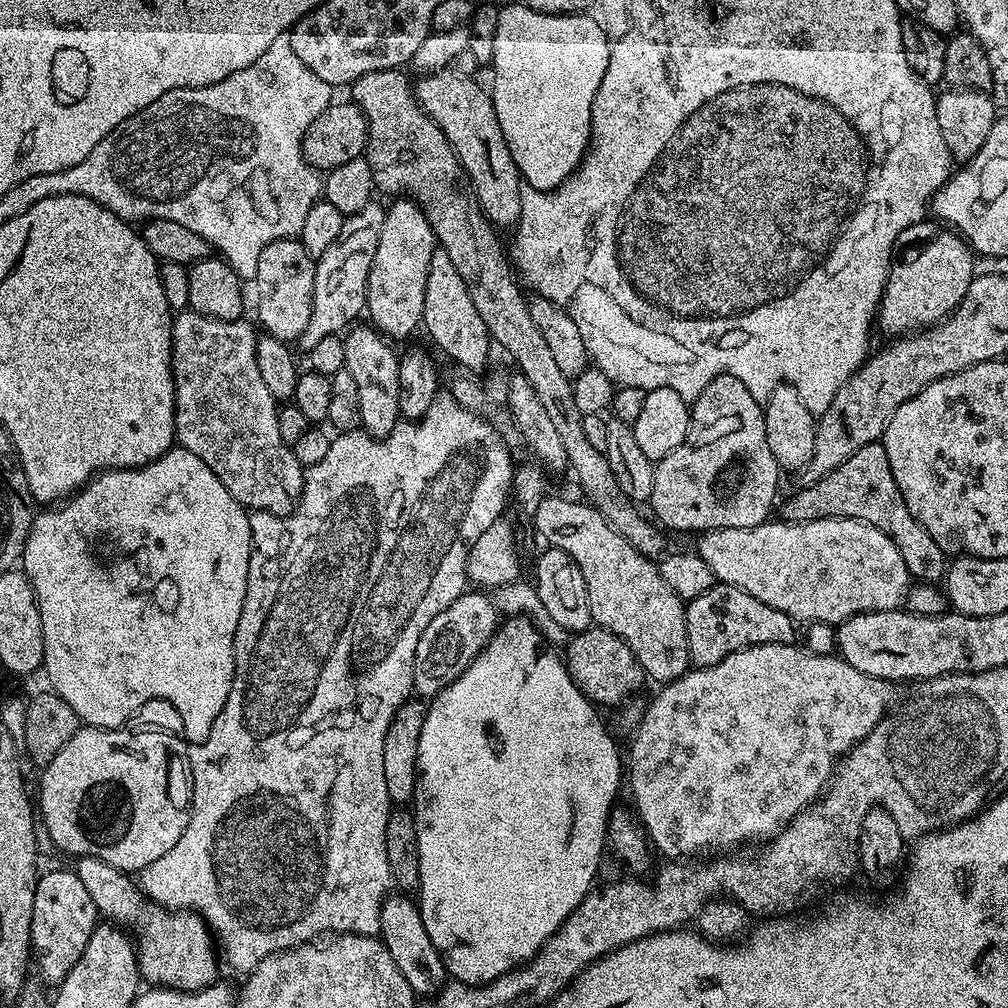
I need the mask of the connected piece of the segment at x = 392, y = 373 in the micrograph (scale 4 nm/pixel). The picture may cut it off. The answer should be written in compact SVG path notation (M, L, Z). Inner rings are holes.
M349 327L343 337L344 345L346 346L344 371L354 377L354 382L358 386L358 410L360 411L360 423L363 431L373 438L383 438L388 436L390 430L394 430L394 426L401 423L402 420L400 415L400 356L398 352L391 348L393 345L373 327L356 327Z

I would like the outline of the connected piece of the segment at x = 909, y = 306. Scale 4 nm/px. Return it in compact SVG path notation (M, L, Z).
M932 218L902 230L892 247L892 265L878 309L878 328L888 338L915 334L946 319L960 305L974 275L974 253L959 232Z

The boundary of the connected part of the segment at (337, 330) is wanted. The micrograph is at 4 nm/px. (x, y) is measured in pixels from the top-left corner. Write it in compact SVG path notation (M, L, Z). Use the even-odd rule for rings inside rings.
M373 202L367 204L361 212L345 219L342 226L342 234L340 239L334 242L334 246L330 246L330 250L326 250L316 260L316 277L314 278L314 298L312 299L312 313L310 314L310 322L306 324L306 330L300 335L298 341L301 349L307 350L314 347L321 338L327 336L335 336L343 333L345 329L353 323L352 320L356 315L365 311L368 303L368 275L370 274L370 266L374 262L374 254L376 247L380 241L382 228L384 226L385 209L379 208L379 203Z

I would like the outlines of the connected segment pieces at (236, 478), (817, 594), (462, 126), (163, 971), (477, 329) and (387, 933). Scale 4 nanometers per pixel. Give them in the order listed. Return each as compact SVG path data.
M180 310L175 313L172 322L172 373L176 378L176 438L175 443L181 448L190 450L190 454L198 454L214 474L234 494L234 498L245 509L257 512L272 512L275 516L287 516L299 505L300 496L304 493L305 465L298 462L298 458L292 453L292 445L284 441L284 430L278 426L278 402L270 394L266 382L262 382L262 373L258 370L258 358L256 357L257 329L247 324L247 319L219 320L203 316L191 310Z
M839 516L801 524L774 520L753 528L711 528L709 532L699 533L700 541L694 545L694 551L710 566L719 583L746 590L758 602L782 610L796 622L808 620L836 626L859 612L881 612L900 608L905 603L910 591L908 567L902 562L898 546L882 530L861 520L842 520Z
M445 70L443 72L430 72L419 77L420 81L417 79L414 84L414 91L416 94L416 101L419 102L420 107L424 109L426 113L433 122L440 127L442 134L446 134L446 138L450 142L452 149L458 154L460 159L460 164L466 170L466 174L470 178L470 182L474 186L476 191L476 197L478 198L482 210L488 215L488 220L497 229L503 230L503 228L511 229L520 221L520 202L522 199L522 181L520 179L520 171L518 166L514 166L514 158L510 158L510 146L506 142L506 138L502 134L502 126L498 126L498 114L494 114L494 102L492 101L492 93L487 87L484 88L479 84L479 79L463 76L457 72L451 70Z
M82 856L75 863L74 871L81 879L82 886L89 891L97 913L127 928L137 937L137 960L141 979L145 983L178 988L181 992L196 992L199 988L217 983L218 948L208 923L200 913L173 910L153 903L127 873L121 873L119 868L112 867L101 859Z
M437 247L435 254L430 260L430 274L426 276L426 302L424 303L424 318L422 321L423 331L428 331L428 336L453 360L456 364L461 364L463 371L468 374L480 374L488 364L488 344L490 337L486 322L482 322L482 314L474 307L474 301L470 298L470 290L466 290L466 282L458 274L458 266L450 262L450 254L446 250Z
M392 894L385 899L380 911L378 936L383 940L386 950L390 950L390 958L394 958L394 966L402 970L402 978L410 982L410 990L417 997L431 998L446 983L444 959L440 957L434 942L430 942L430 934L426 934L426 926L422 922L419 907L408 900L411 899L404 894Z

